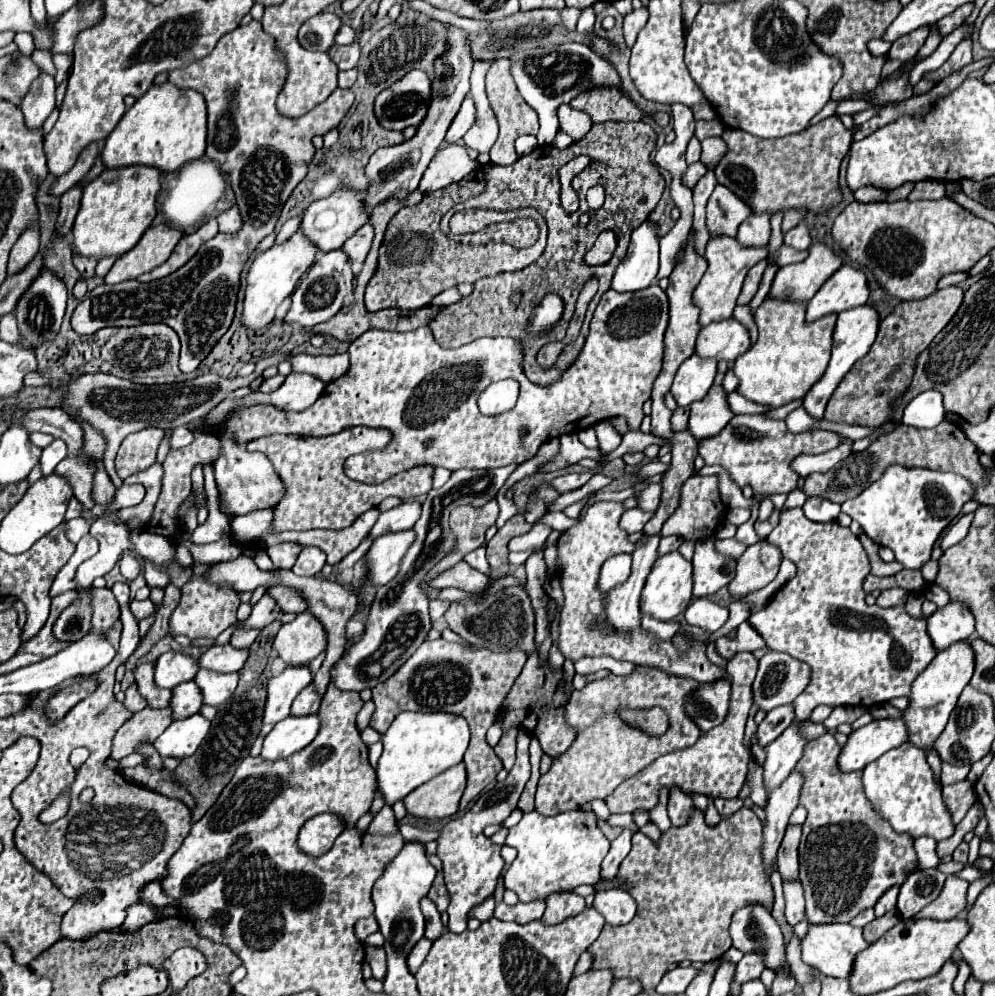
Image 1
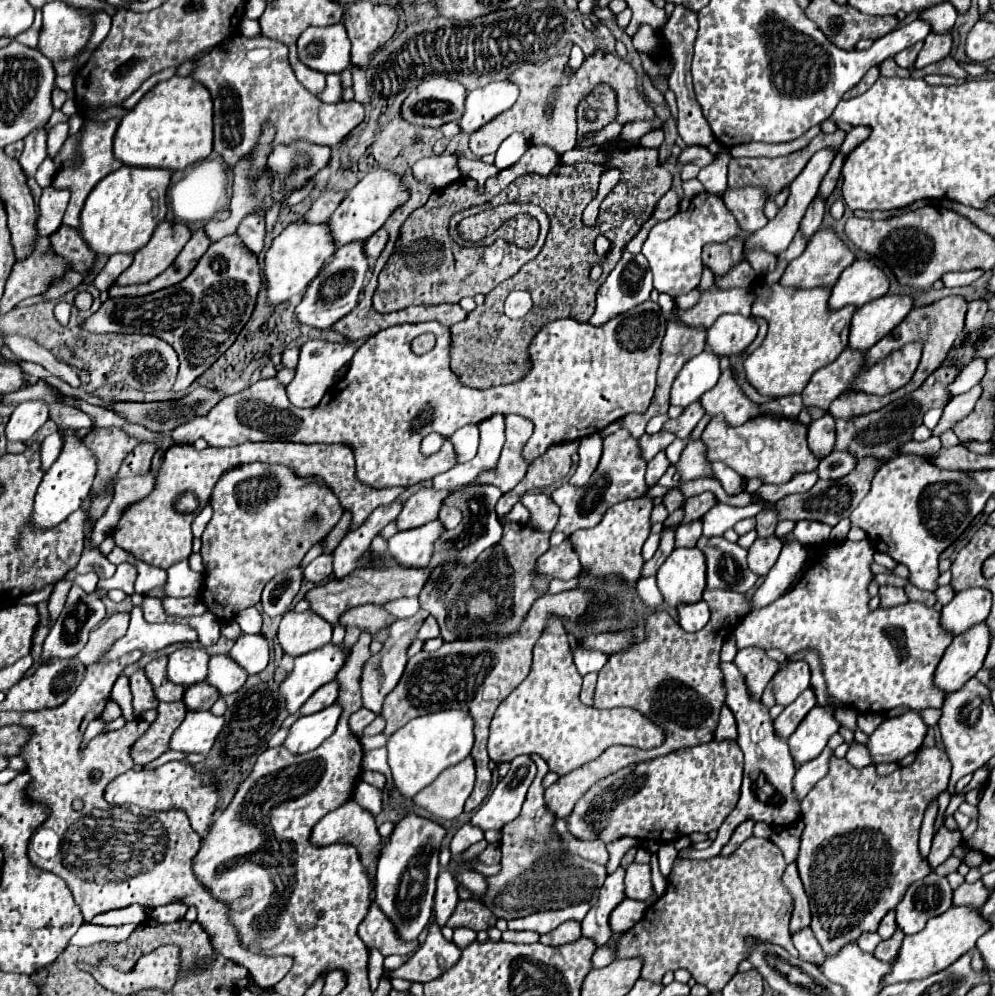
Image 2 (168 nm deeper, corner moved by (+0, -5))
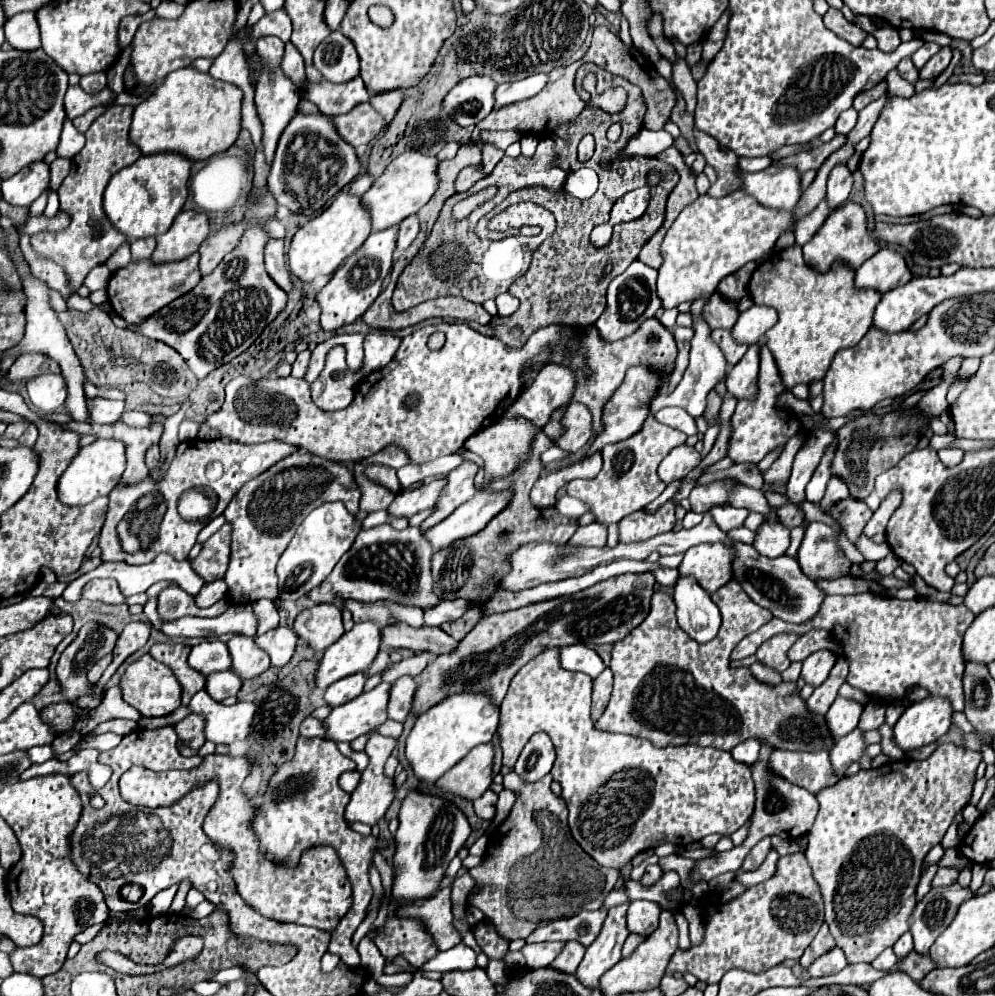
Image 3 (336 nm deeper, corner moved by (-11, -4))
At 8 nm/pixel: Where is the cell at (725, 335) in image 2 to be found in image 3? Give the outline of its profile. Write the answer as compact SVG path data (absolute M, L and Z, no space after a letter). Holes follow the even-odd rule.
M752 304L746 312L738 316L738 322L732 328L732 336L742 344L756 344L766 330L776 324L776 310L768 306Z

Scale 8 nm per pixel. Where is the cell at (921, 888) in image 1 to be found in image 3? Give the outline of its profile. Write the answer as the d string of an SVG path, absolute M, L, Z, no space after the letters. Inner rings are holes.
M952 884L946 888L932 888L912 912L910 932L914 936L914 950L920 956L928 956L930 946L950 926L962 902L970 900L970 888Z

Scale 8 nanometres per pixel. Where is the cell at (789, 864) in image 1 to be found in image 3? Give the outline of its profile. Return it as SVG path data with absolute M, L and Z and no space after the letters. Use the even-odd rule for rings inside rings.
M824 924L824 926L820 928L818 936L814 938L814 942L812 942L812 944L806 948L806 952L802 954L802 958L800 958L800 966L802 966L804 970L808 970L810 964L812 964L816 958L820 958L822 954L830 952L834 946L836 946L836 942L834 942L832 934L828 932L828 926Z

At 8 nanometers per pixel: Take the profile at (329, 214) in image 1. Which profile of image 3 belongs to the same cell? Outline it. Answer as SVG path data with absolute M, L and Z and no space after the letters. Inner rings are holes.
M418 152L400 154L382 176L378 176L372 188L364 194L364 202L372 212L372 230L384 230L400 224L404 218L416 214L438 190L438 164L436 156L426 156Z

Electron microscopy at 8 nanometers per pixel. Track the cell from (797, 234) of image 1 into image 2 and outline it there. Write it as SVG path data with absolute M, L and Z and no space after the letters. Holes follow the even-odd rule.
M813 199L813 203L809 205L809 209L801 221L801 227L799 227L805 241L809 241L815 235L815 231L819 229L823 213L825 213L825 199Z

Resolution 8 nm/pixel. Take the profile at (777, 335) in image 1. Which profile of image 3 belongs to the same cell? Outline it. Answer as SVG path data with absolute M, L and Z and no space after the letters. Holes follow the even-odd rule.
M798 244L776 252L754 272L750 280L750 298L762 306L774 306L778 314L776 326L766 332L766 346L774 354L788 390L794 384L822 380L834 354L840 348L856 346L870 330L882 294L878 290L856 288L854 274L852 266L844 262L834 262L828 272L818 272L806 266Z

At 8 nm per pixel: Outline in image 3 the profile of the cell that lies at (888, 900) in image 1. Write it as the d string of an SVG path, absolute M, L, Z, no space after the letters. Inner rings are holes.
M906 932L906 934L900 938L900 942L896 942L894 954L898 956L898 960L902 960L902 958L906 958L910 952L912 952L912 934Z

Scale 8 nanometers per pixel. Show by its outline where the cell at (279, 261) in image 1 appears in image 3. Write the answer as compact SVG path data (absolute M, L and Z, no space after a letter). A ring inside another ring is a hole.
M342 190L326 212L312 218L292 238L288 250L290 272L304 282L312 282L320 274L332 274L352 252L356 252L364 244L364 240L372 232L370 224L372 222L370 222L368 208L364 206L364 200Z

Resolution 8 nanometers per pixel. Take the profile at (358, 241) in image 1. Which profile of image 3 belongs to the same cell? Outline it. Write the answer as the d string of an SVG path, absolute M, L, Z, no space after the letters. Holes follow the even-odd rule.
M408 216L402 224L400 224L400 234L398 234L398 242L396 242L396 250L404 252L412 240L418 236L420 232L420 222L416 216Z

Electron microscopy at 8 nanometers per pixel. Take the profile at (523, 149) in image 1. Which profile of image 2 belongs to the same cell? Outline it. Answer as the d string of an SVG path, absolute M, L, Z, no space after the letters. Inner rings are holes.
M513 133L509 135L497 149L495 153L495 167L497 169L507 169L511 167L513 163L517 163L525 151L529 149L529 143L525 141L525 137L521 133Z

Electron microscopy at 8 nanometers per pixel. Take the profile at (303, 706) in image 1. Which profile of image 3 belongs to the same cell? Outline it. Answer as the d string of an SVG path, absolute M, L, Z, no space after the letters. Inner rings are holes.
M360 672L360 674L350 674L348 678L342 678L340 682L334 682L324 692L326 704L332 706L332 708L336 708L340 704L346 704L346 702L354 700L356 696L362 694L362 688L364 688L366 678L368 678L368 674L366 672Z

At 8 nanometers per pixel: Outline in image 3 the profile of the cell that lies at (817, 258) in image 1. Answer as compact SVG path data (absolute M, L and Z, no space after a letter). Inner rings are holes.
M844 202L842 206L838 206L828 218L826 222L820 226L820 230L812 236L810 242L804 244L804 260L808 266L814 266L820 272L830 270L830 266L836 260L844 260L848 262L852 268L858 268L864 260L868 260L870 256L874 256L880 250L880 246L876 244L876 240L870 236L868 226L866 226L866 212L860 204L856 202Z

